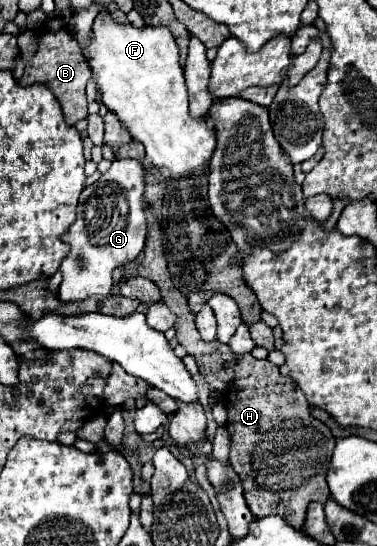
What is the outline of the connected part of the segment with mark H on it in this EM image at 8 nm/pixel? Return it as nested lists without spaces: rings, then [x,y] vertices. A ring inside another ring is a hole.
[[[252,354],[236,356],[234,382],[226,390],[230,432],[230,464],[242,476],[244,498],[256,518],[272,514],[282,516],[292,528],[304,530],[306,508],[310,502],[330,498],[326,472],[334,450],[334,436],[326,424],[310,414],[304,392],[278,372],[268,360],[256,360]],[[280,444],[308,444],[280,454]]]

